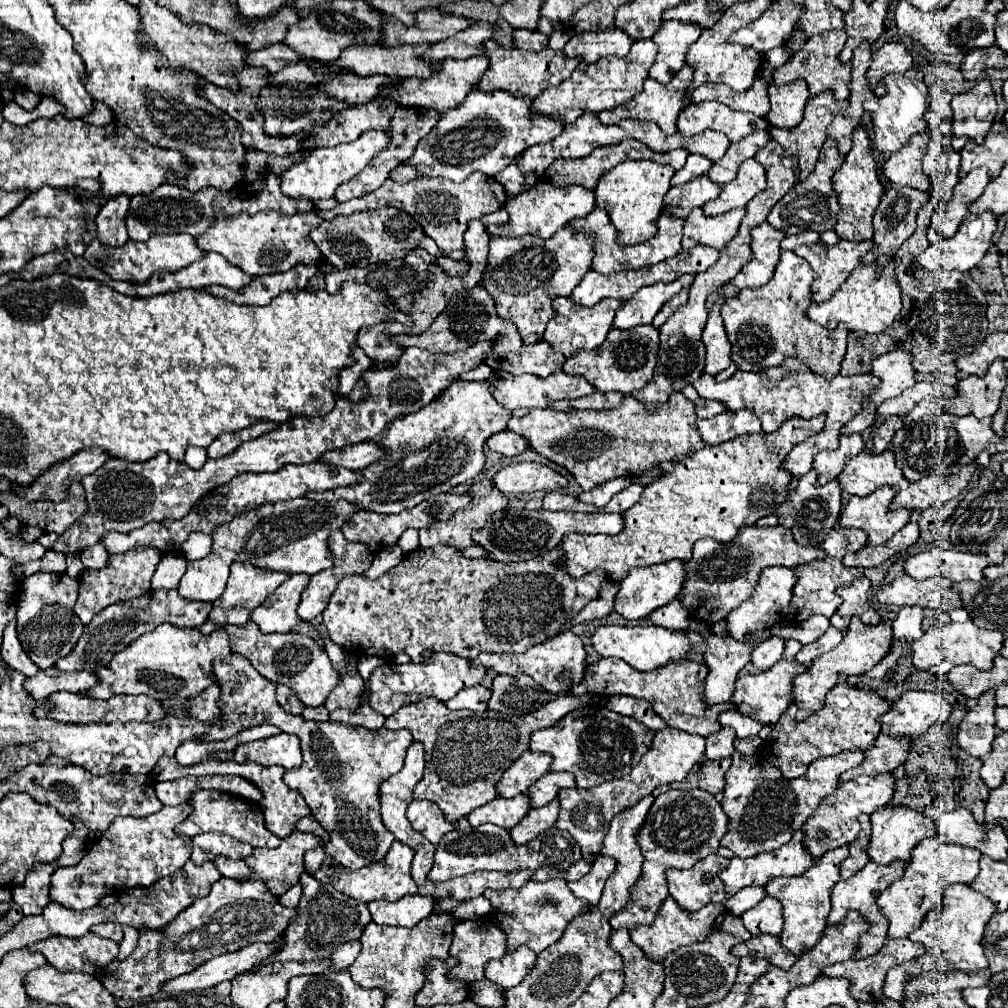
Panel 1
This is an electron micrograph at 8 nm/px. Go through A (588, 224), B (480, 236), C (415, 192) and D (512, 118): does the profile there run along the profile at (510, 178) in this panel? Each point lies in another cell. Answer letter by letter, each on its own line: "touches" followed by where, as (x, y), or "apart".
A: apart
B: apart
C: touches (501, 186)
D: touches (504, 168)

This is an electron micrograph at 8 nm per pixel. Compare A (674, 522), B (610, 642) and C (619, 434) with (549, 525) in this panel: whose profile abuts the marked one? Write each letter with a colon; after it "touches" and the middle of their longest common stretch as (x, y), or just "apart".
A: touches (595, 533)
B: apart
C: apart

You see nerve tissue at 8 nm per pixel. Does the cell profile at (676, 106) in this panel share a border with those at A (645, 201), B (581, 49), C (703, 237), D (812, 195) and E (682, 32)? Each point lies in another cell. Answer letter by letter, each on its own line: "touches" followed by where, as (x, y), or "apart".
A: apart
B: apart
C: apart
D: apart
E: touches (670, 80)

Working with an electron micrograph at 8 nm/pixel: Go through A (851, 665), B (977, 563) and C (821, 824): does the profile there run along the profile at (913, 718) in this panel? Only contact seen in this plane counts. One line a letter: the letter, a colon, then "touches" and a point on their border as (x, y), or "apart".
A: apart
B: apart
C: apart

